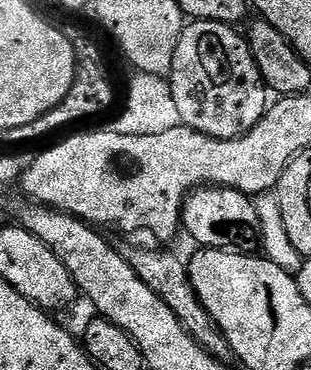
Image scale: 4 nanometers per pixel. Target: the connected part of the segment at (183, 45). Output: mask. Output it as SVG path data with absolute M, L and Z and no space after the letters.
M194 20L186 24L175 47L171 71L167 74L171 95L175 95L175 103L179 107L181 124L220 141L242 137L244 133L251 131L251 127L259 123L267 108L266 83L251 55L248 40L242 34L240 37L237 31L234 26L224 25L218 21Z

